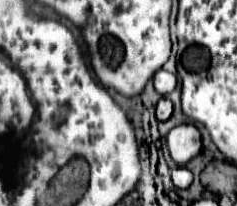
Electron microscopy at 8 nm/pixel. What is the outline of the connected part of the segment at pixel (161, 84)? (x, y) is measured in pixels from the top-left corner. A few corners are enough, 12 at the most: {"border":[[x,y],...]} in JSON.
{"border":[[158,70],[154,88],[162,96],[176,88],[176,76]]}

